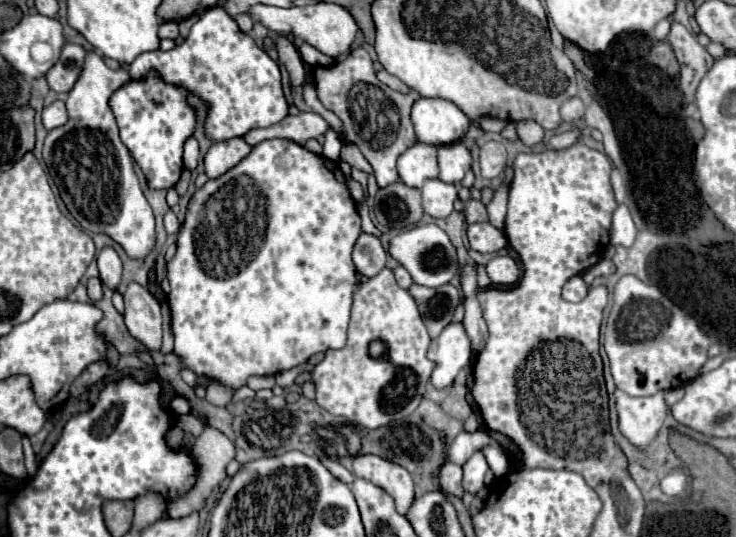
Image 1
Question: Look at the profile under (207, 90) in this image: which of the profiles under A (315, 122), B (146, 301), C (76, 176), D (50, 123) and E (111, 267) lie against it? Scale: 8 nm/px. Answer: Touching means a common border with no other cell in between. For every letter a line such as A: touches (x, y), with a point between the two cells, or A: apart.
A: touches (264, 126)
B: apart
C: touches (128, 73)
D: apart
E: apart

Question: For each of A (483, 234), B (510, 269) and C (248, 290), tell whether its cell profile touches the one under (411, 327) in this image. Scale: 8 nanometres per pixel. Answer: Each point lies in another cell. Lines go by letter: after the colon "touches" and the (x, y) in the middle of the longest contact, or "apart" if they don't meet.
A: apart
B: apart
C: touches (348, 323)

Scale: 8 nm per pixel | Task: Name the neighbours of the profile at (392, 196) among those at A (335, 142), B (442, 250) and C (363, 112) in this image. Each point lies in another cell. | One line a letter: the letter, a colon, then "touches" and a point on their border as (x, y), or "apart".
A: apart
B: touches (408, 227)
C: touches (389, 185)

